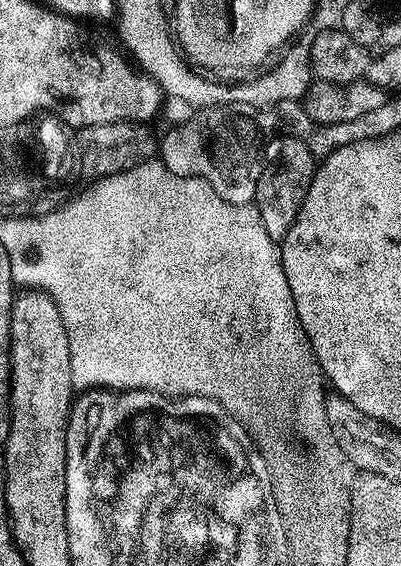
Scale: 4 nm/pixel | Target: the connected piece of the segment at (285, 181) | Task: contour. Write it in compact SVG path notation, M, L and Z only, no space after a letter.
M288 134L275 137L266 146L265 156L269 161L264 162L258 176L255 206L259 210L259 218L263 218L267 234L280 242L285 239L287 230L291 230L303 206L303 198L307 198L307 190L311 186L315 171L315 157L306 142Z

